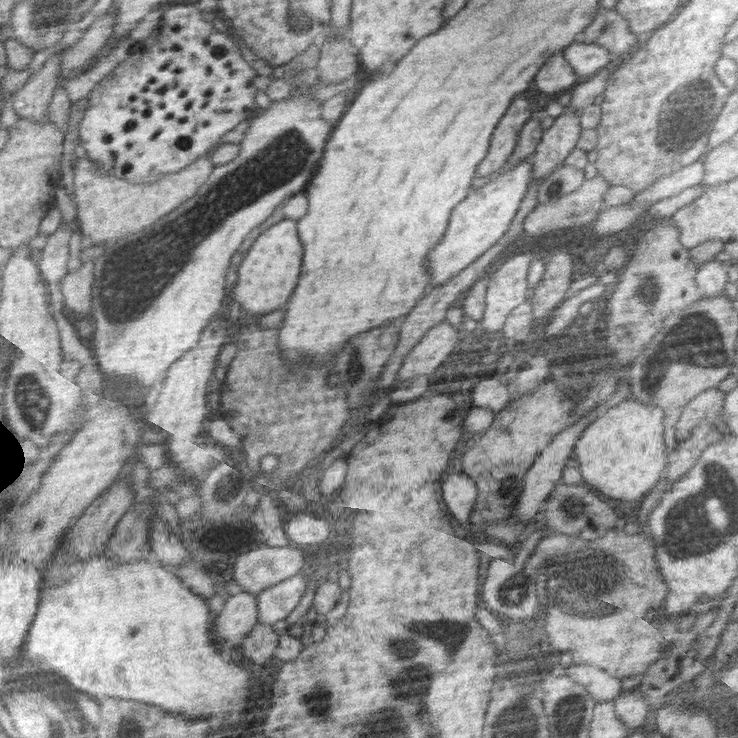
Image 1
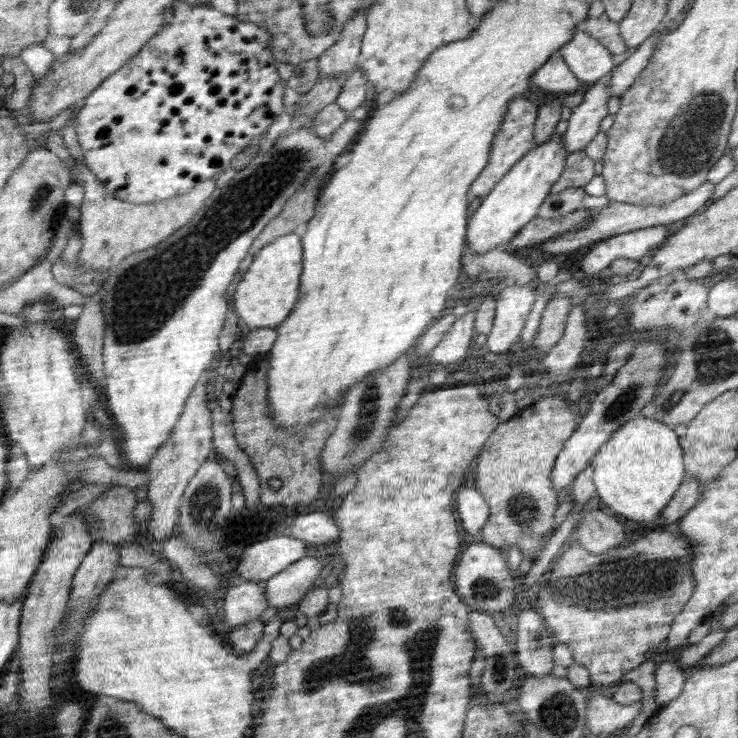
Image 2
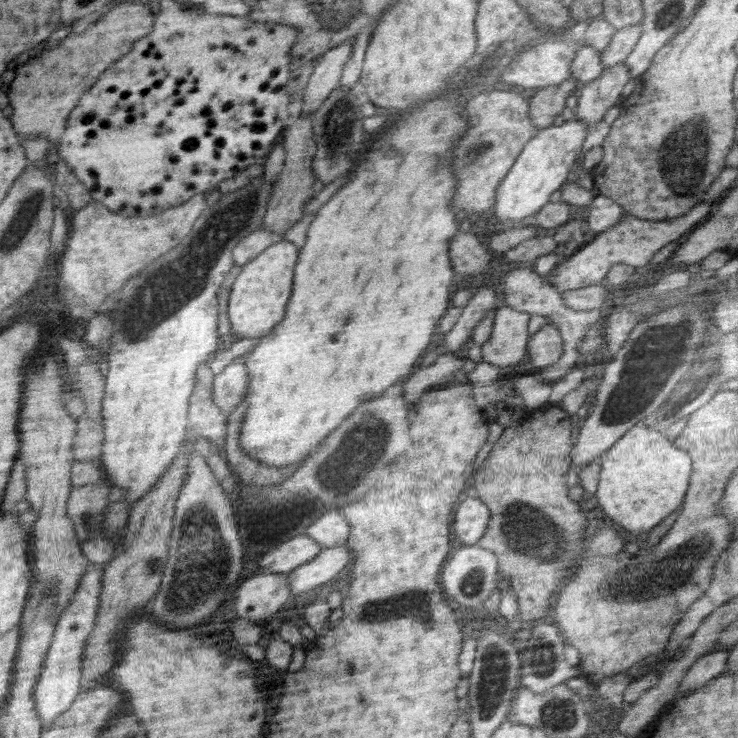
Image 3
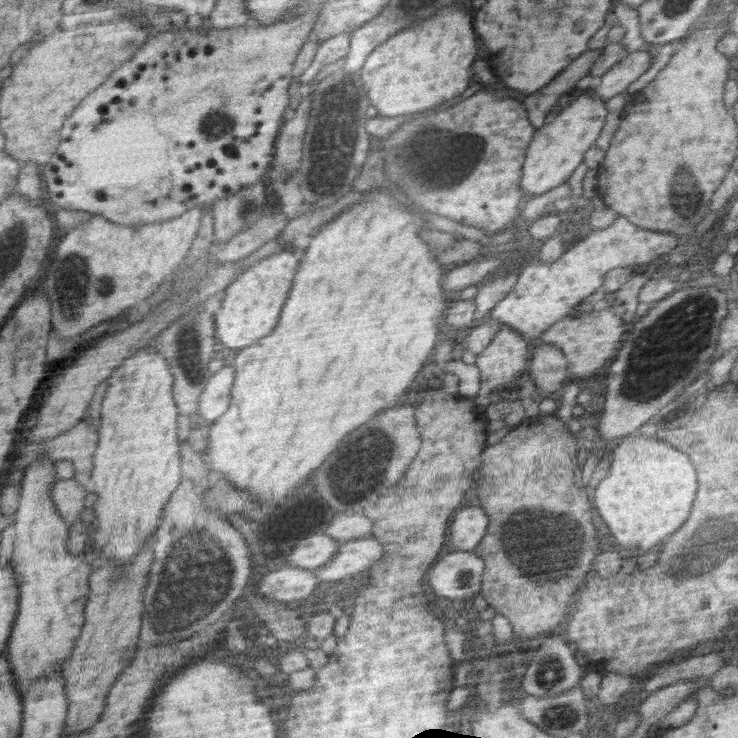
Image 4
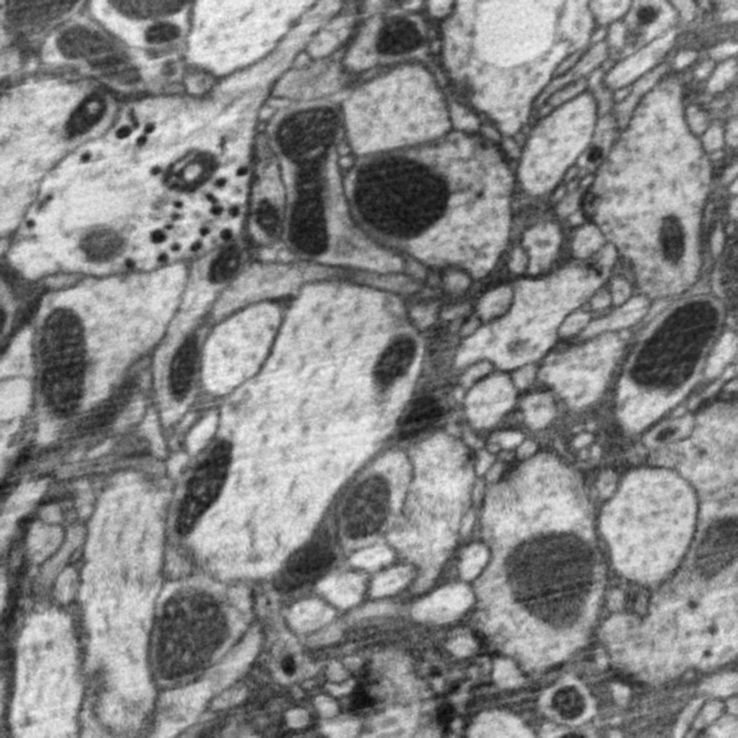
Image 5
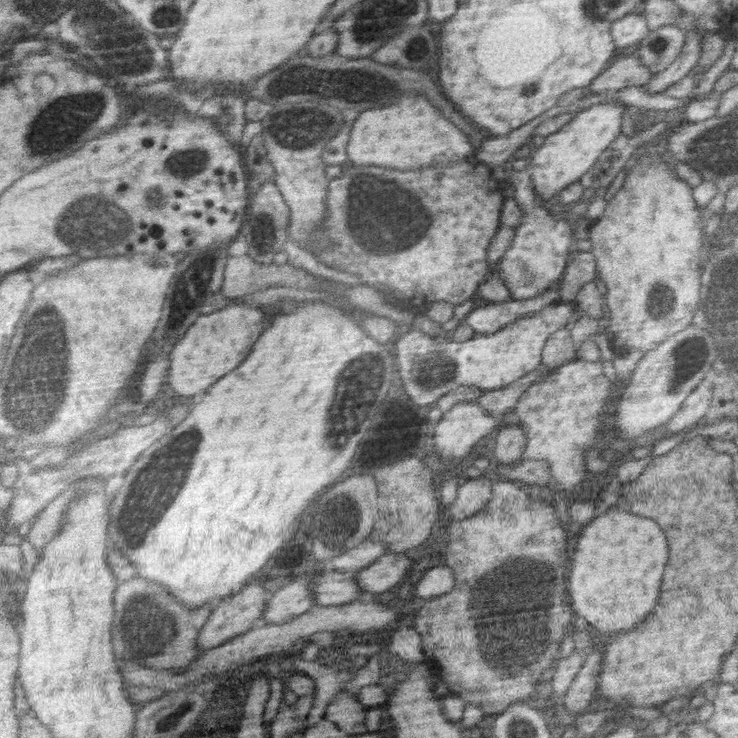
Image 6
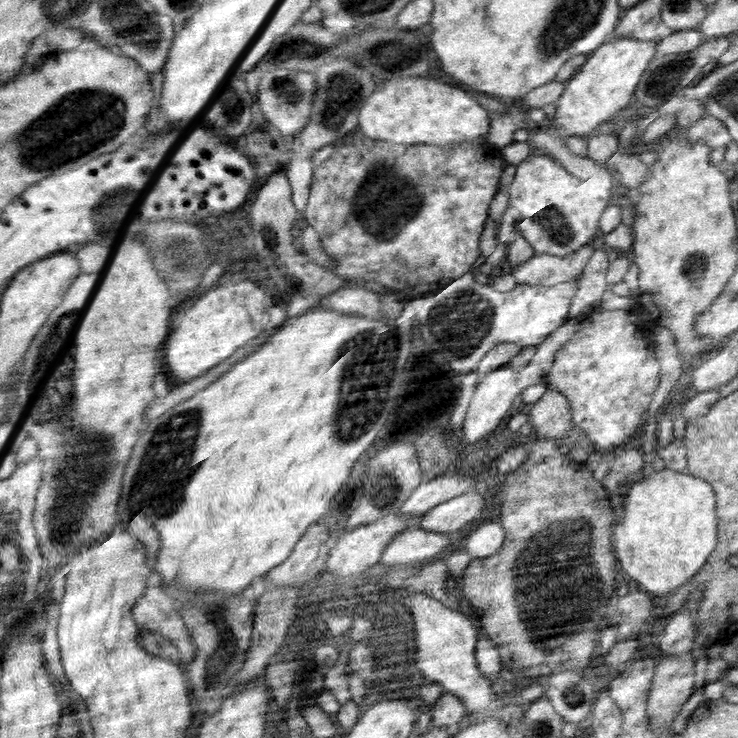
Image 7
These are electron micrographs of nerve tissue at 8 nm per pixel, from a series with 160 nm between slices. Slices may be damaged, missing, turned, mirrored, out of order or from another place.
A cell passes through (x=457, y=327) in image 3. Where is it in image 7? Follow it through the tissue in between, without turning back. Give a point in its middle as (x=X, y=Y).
(x=543, y=270)

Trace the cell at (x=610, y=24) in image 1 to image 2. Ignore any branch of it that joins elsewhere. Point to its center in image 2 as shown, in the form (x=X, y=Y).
(x=609, y=33)

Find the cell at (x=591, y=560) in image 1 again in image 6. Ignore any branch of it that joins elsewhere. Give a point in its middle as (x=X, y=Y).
(x=709, y=582)

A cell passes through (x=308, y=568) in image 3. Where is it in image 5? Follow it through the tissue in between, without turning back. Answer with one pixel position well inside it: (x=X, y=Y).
(x=391, y=582)

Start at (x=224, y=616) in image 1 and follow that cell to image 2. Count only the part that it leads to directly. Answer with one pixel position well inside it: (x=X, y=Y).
(x=247, y=603)

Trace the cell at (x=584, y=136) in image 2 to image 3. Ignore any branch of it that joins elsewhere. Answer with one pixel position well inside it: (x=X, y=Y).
(x=605, y=92)

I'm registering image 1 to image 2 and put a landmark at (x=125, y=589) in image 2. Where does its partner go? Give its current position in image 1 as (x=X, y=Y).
(x=137, y=594)

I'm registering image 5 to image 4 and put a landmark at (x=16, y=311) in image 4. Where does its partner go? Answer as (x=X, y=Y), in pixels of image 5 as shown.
(x=6, y=364)

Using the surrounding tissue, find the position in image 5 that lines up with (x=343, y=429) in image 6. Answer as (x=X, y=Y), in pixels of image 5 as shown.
(x=369, y=425)

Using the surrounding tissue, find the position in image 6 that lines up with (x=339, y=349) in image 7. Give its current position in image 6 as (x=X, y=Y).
(x=323, y=380)

